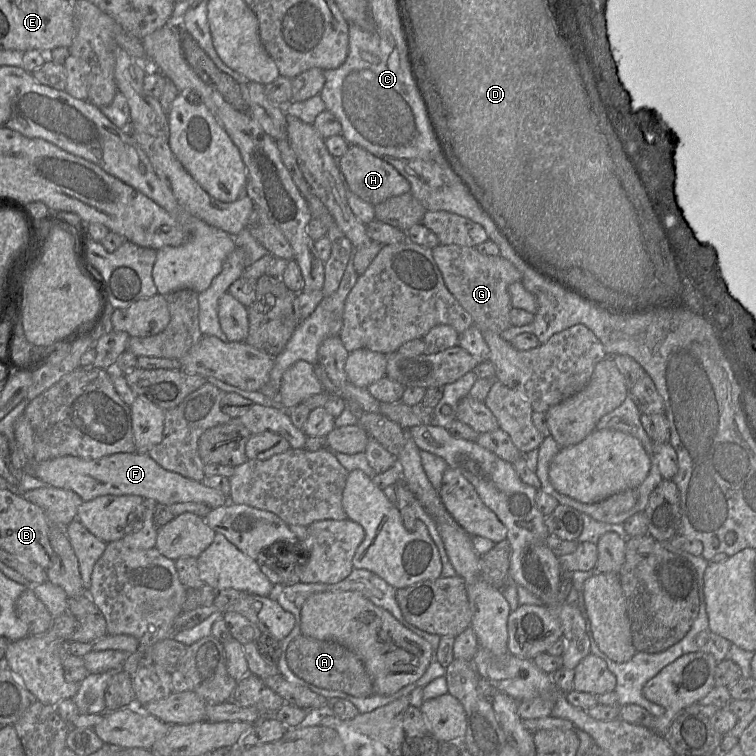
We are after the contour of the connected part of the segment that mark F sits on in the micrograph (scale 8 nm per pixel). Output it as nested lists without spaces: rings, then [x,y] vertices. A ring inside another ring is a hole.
[[[137,451],[135,453],[117,453],[94,460],[62,456],[34,463],[33,475],[51,487],[75,492],[83,502],[104,495],[137,495],[164,505],[198,502],[204,503],[212,509],[224,506],[229,502],[223,493],[206,487],[202,482],[165,470],[148,453]]]

